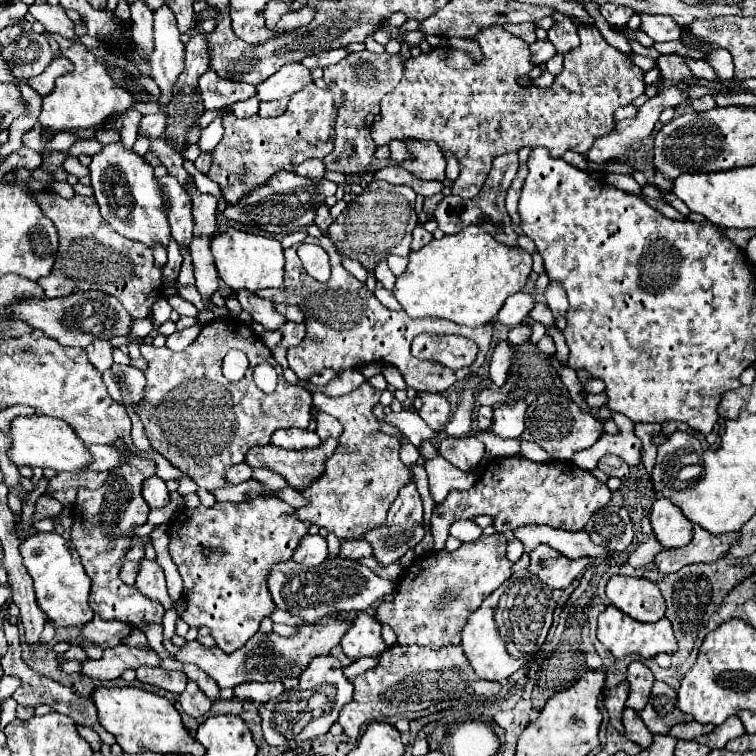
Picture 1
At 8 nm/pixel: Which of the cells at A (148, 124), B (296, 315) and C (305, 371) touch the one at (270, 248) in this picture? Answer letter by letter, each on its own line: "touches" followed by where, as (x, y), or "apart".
A: apart
B: apart
C: touches (282, 276)

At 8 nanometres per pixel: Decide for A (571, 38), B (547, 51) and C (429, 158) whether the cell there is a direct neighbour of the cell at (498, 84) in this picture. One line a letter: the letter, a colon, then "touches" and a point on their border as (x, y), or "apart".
A: touches (577, 43)
B: touches (529, 56)
C: touches (426, 140)

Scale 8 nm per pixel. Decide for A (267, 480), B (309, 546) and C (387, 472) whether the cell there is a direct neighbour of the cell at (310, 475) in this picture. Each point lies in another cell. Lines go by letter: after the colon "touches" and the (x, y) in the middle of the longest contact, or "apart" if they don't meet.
A: touches (273, 472)
B: apart
C: touches (325, 466)

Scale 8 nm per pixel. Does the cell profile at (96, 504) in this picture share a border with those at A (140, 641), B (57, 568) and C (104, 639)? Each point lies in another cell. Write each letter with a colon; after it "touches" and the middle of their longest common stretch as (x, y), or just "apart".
A: touches (138, 629)
B: touches (85, 572)
C: touches (113, 619)

